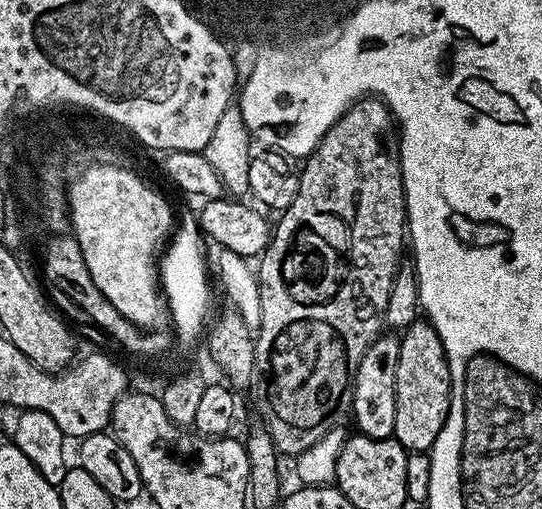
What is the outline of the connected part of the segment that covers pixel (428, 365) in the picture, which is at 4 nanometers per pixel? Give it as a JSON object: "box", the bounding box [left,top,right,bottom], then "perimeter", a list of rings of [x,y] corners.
{"box":[393,318,450,453],"perimeter":[[[419,318],[404,329],[400,336],[400,362],[396,362],[396,426],[393,439],[399,440],[407,453],[429,452],[446,421],[450,409],[450,364],[444,354],[440,334],[429,320]]]}

